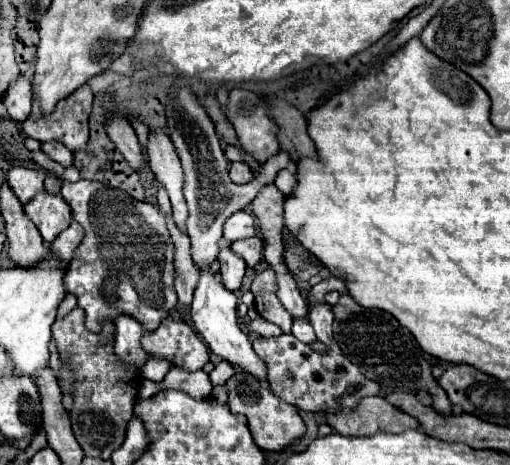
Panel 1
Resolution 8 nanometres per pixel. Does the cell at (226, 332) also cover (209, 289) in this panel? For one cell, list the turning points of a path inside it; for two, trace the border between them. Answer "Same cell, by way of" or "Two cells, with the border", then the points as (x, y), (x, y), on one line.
Same cell, by way of (212, 312)

